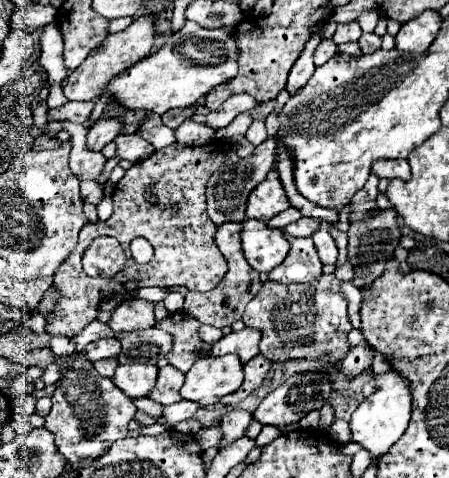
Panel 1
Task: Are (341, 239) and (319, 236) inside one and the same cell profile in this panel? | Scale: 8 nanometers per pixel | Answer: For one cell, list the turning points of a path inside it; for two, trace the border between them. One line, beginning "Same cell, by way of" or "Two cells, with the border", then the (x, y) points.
Two cells, with the border (329, 225), (331, 235), (335, 240), (337, 248), (339, 249), (339, 255), (335, 264)

